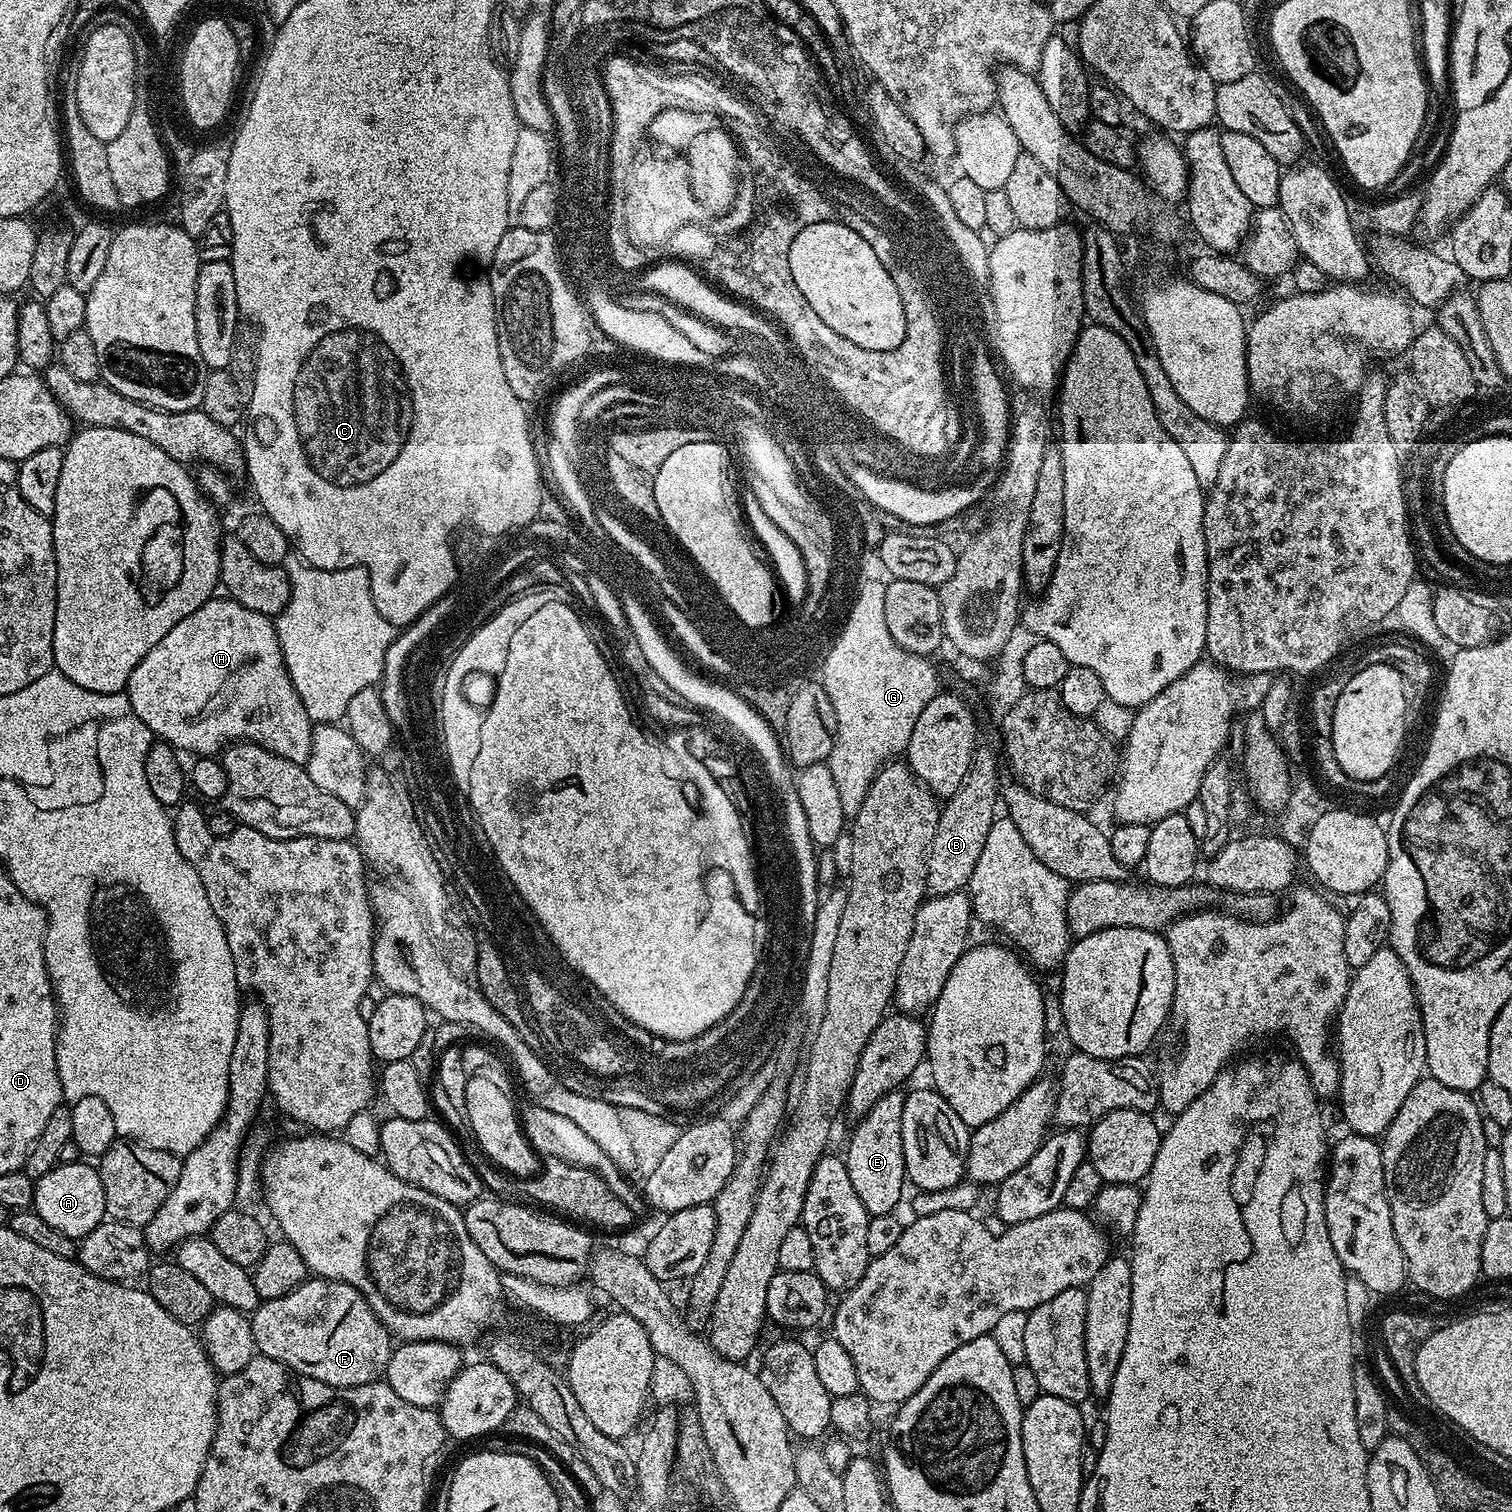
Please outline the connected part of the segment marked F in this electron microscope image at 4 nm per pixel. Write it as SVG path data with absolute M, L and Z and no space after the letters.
M309 1278L290 1294L261 1302L255 1312L251 1313L250 1319L259 1355L274 1358L274 1362L282 1362L298 1374L309 1376L318 1382L326 1382L335 1388L377 1383L384 1375L394 1347L392 1333L386 1330L374 1310L370 1310L364 1295L341 1280Z

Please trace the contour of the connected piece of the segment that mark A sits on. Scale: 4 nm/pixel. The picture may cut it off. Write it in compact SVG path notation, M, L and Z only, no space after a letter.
M87 1162L79 1164L57 1164L47 1174L35 1181L36 1189L32 1199L32 1208L54 1230L66 1234L71 1240L83 1240L90 1230L106 1219L104 1210L104 1191L102 1178L95 1167Z

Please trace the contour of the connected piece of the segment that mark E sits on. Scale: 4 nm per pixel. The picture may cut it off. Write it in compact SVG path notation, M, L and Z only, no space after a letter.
M897 1090L878 1098L864 1117L855 1123L856 1129L848 1140L848 1153L842 1159L850 1174L850 1182L869 1216L893 1214L904 1196L906 1173L902 1146L902 1106L905 1093Z

